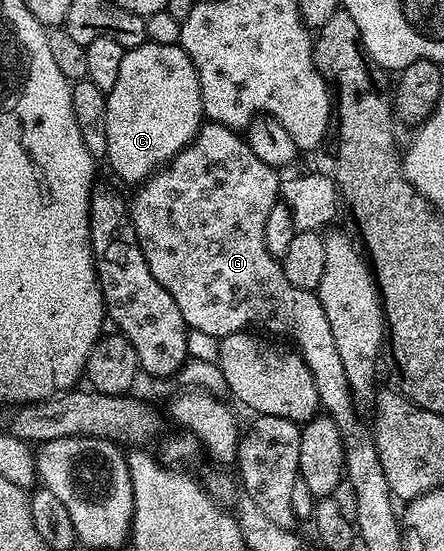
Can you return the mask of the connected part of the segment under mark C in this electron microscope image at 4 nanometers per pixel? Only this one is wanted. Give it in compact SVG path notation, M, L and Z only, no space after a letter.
M147 42L127 48L118 69L118 81L114 81L114 89L107 92L107 96L106 163L112 166L113 173L122 182L132 183L131 185L143 183L153 171L163 167L182 148L187 147L200 132L202 120L205 118L198 73L179 43L158 45Z

